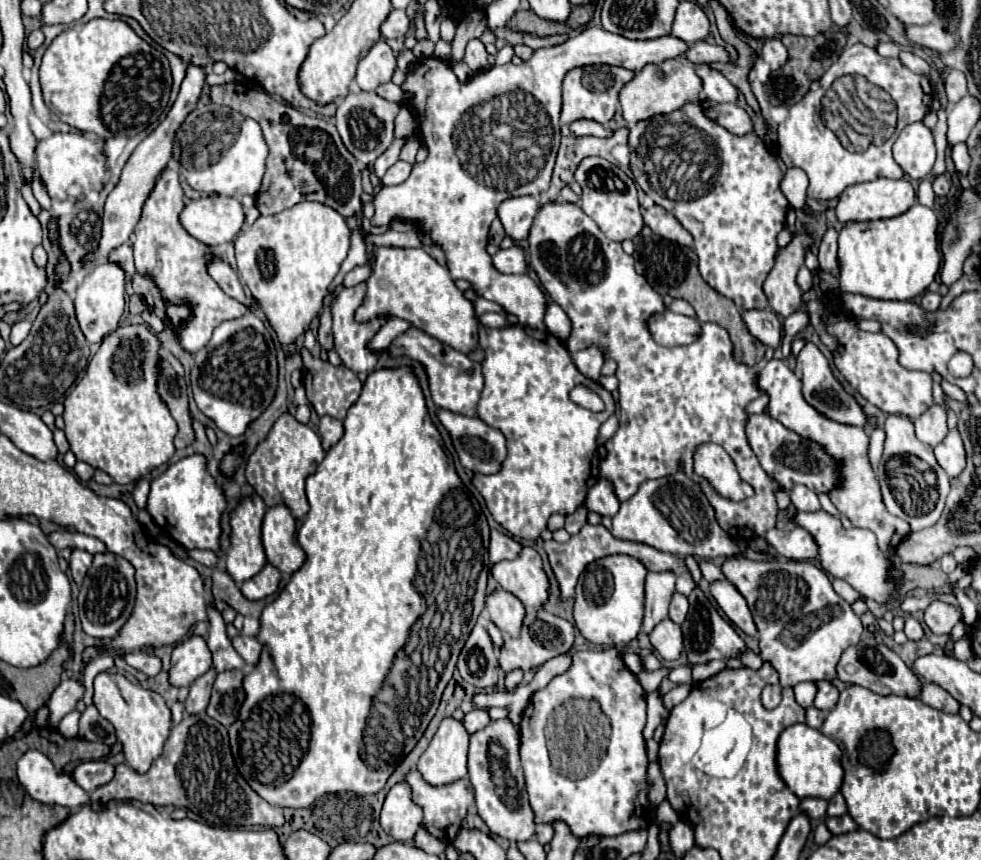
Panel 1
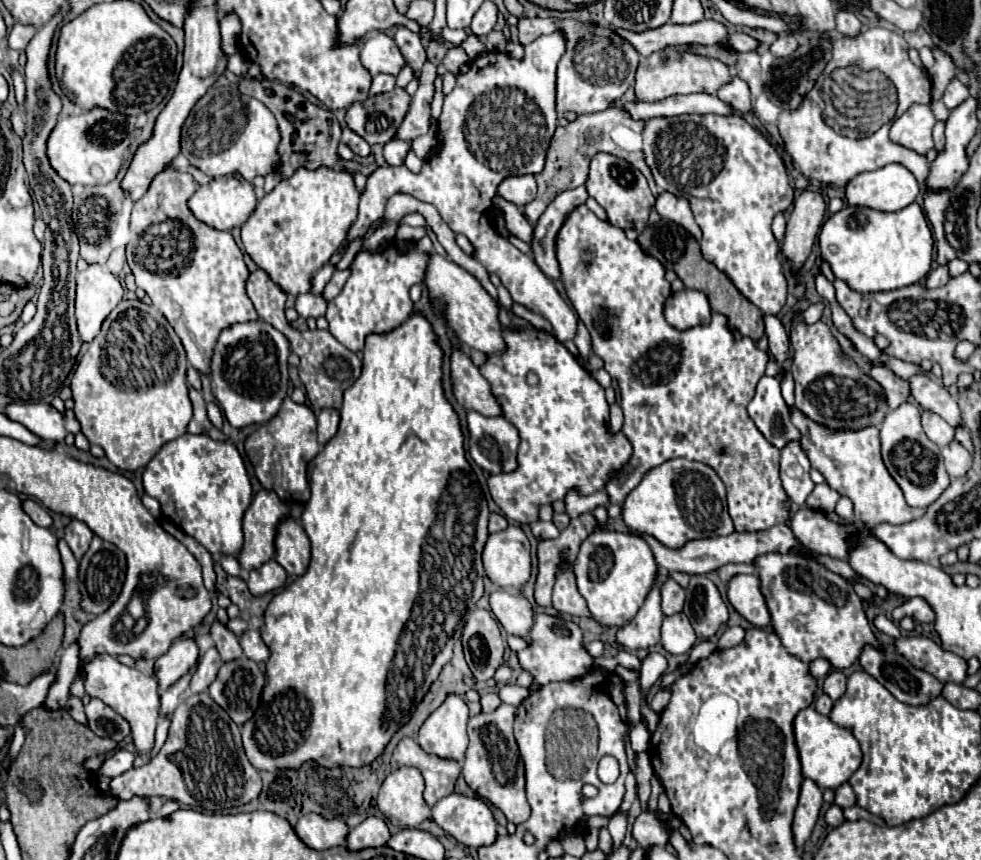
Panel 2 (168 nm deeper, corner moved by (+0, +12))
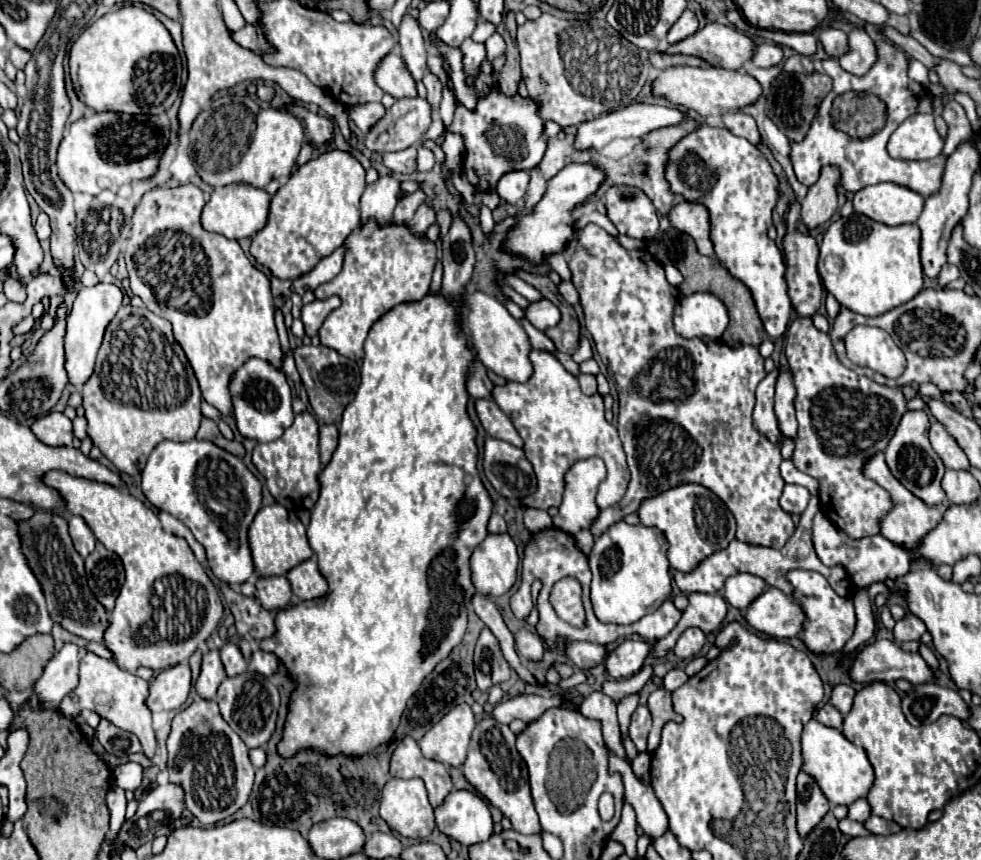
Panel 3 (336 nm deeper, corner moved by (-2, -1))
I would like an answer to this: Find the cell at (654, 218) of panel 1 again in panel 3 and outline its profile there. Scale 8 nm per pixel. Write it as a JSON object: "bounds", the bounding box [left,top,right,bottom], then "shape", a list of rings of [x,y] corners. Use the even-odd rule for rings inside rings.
{"bounds":[668,203,712,257],"shape":[[[678,203],[668,211],[668,221],[672,227],[680,229],[682,233],[688,233],[698,251],[702,255],[712,257],[712,241],[710,241],[710,223],[708,223],[708,211],[704,205],[698,203]]]}

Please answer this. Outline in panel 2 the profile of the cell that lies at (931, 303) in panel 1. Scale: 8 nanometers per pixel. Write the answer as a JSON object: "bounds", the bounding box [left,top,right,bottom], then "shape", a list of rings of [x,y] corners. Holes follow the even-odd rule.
{"bounds":[926,264,948,288],"shape":[[[942,264],[942,266],[938,266],[936,270],[932,270],[930,274],[928,274],[928,280],[926,280],[926,286],[928,288],[940,288],[942,284],[946,284],[948,282],[948,264]]]}

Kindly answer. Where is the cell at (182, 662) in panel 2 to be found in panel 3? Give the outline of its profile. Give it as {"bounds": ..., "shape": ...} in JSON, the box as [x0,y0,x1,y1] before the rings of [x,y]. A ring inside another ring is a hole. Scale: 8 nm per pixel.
{"bounds":[146,663,192,711],"shape":[[[188,663],[174,665],[156,675],[150,683],[150,695],[146,699],[150,711],[172,711],[178,709],[190,693],[192,671]]]}

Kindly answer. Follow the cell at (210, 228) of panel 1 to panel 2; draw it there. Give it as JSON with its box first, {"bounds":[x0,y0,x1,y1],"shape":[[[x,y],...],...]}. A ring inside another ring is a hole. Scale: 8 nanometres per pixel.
{"bounds":[188,174,258,230],"shape":[[[234,174],[234,176],[220,176],[220,178],[212,178],[210,184],[200,186],[200,190],[190,198],[188,206],[192,210],[192,214],[202,220],[204,224],[218,228],[218,230],[232,230],[236,226],[242,226],[250,214],[254,212],[258,204],[258,198],[254,194],[254,186],[252,182],[244,180],[242,176]]]}

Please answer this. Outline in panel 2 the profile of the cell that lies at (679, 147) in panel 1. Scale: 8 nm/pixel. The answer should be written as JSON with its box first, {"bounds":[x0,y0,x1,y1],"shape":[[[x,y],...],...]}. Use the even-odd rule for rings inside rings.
{"bounds":[644,114,792,314],"shape":[[[690,114],[646,120],[644,128],[644,156],[650,166],[654,180],[666,192],[686,196],[694,206],[698,226],[702,228],[700,248],[708,262],[716,264],[736,288],[762,310],[762,314],[778,314],[786,304],[788,282],[780,260],[780,244],[774,238],[770,224],[778,212],[786,212],[792,206],[792,186],[782,164],[782,158],[770,146],[770,142],[752,128],[740,114],[718,116],[718,114]]]}

